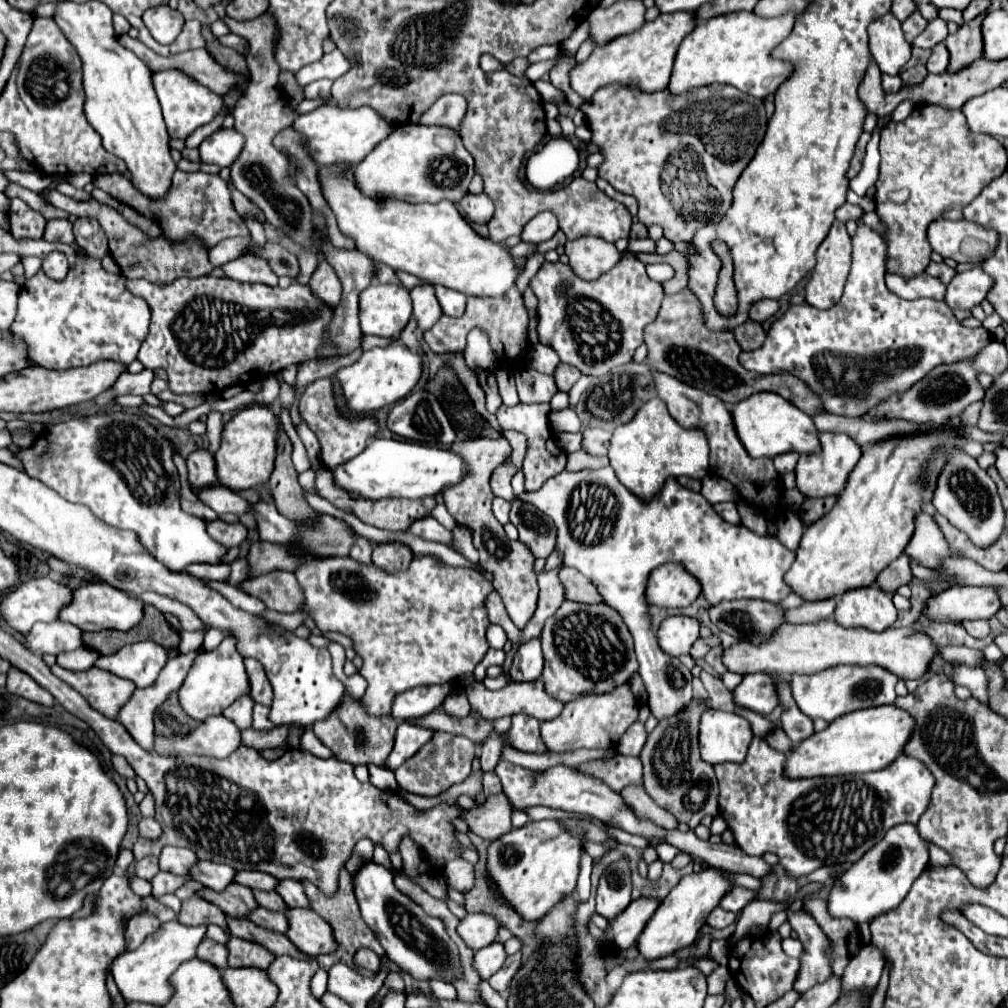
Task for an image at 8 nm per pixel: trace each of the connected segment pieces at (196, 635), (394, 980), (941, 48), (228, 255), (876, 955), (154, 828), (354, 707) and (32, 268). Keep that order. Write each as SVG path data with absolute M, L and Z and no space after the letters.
M207 627L199 629L199 631L181 631L181 643L179 643L179 653L189 653L193 649L199 649L203 643L203 635L205 635Z
M391 971L391 973L387 975L385 985L383 985L383 989L375 995L375 999L379 999L379 1001L381 1001L389 989L397 989L397 991L403 991L403 989L405 989L405 981L403 981L403 977L401 977L401 973L399 973L399 971Z
M939 43L939 45L933 47L933 53L927 61L927 71L929 73L945 73L947 65L949 65L949 53L947 53L945 45Z
M233 237L233 239L225 239L221 243L217 243L211 251L209 251L209 259L215 267L221 267L233 259L239 259L243 253L241 249L245 249L245 239L243 237Z
M871 943L863 945L859 955L853 957L845 969L843 993L851 989L865 989L865 993L869 993L871 989L875 989L879 983L883 965L885 965L883 953Z
M141 819L139 821L139 833L147 839L157 839L161 835L161 825L155 819Z
M345 691L345 701L341 701L341 705L329 713L329 717L315 721L313 731L329 749L335 751L335 757L341 761L347 761L351 765L383 765L383 761L389 757L389 751L393 749L397 725L399 723L393 717L371 717L365 711L361 699L353 699Z
M23 257L21 263L23 263L23 267L25 267L25 273L23 273L25 279L31 279L31 277L41 269L39 259L35 259L35 257Z

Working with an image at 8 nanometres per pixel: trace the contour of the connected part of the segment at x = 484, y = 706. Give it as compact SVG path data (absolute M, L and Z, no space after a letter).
M539 679L539 681L529 681L529 683L507 683L503 689L499 691L489 691L485 689L483 683L473 683L469 685L467 689L467 697L469 697L469 703L475 711L479 711L483 715L483 719L499 719L503 715L515 715L515 713L527 713L539 721L547 721L547 719L553 719L561 713L561 709L565 707L561 701L549 697L549 693L545 693L545 683Z

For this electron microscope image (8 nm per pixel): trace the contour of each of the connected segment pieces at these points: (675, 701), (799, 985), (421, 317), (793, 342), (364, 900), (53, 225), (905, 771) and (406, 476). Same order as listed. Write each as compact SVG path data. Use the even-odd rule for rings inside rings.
M607 465L603 469L553 475L539 491L523 491L517 495L517 499L531 503L553 519L559 529L557 549L565 553L563 563L579 569L597 587L603 601L621 613L635 639L639 675L647 687L649 707L657 721L675 717L689 707L693 699L693 675L677 657L667 655L659 647L657 635L651 631L650 606L645 591L649 573L655 567L663 565L665 561L681 561L685 569L701 581L709 605L717 605L725 599L763 599L777 603L791 593L783 581L783 575L795 561L795 553L785 549L775 537L759 537L743 525L729 525L713 511L703 495L681 487L677 479L667 479L661 493L655 495L651 503L643 503L617 481L613 469ZM581 483L605 485L617 497L617 517L613 531L597 545L583 545L573 539L565 521L571 493Z
M787 909L787 915L793 931L797 933L803 945L803 953L799 957L801 969L797 973L797 981L793 983L793 989L797 993L805 993L807 989L825 981L831 975L829 957L825 955L825 951L829 949L829 941L825 939L813 917L809 917L809 913L805 913L803 909L799 911Z
M421 285L421 287L411 289L411 299L413 299L413 315L419 323L419 329L421 331L431 329L443 315L433 287Z
M863 219L857 221L857 233L853 235L851 241L853 241L853 263L841 301L827 311L819 311L807 303L791 305L789 311L771 325L765 345L755 351L743 351L739 355L739 361L745 369L763 375L789 371L801 377L815 393L819 393L829 413L843 417L865 417L871 407L879 405L891 393L907 391L913 383L921 381L925 373L929 373L937 365L973 359L985 345L991 343L993 337L985 327L977 329L963 327L943 301L935 299L905 301L895 293L891 293L885 285L885 261L887 261L885 239L867 225L863 225Z
M373 861L361 863L351 875L351 881L357 903L361 907L361 915L381 941L387 959L391 959L417 981L443 979L451 983L453 977L461 971L459 953L457 945L445 933L443 921L429 917L413 899L403 895L393 885L393 875L383 865L377 865Z
M51 219L47 221L45 241L61 241L67 245L75 245L73 241L73 225L67 219Z
M755 737L751 741L749 753L745 757L743 763L725 763L725 765L715 765L715 775L719 781L719 813L725 819L725 823L729 825L729 829L733 829L735 833L735 841L741 849L749 849L755 853L763 853L761 849L769 849L769 853L777 853L781 859L781 865L789 869L791 875L799 877L799 875L807 875L823 865L839 865L845 861L857 861L865 851L869 851L877 841L883 839L883 835L887 833L887 829L899 825L899 823L917 823L917 819L923 815L923 811L927 809L929 801L931 801L931 791L935 785L935 777L929 773L929 769L925 769L925 765L921 765L921 761L901 753L901 757L897 757L897 761L893 761L893 765L887 765L885 769L873 771L873 773L861 773L861 775L843 775L843 777L813 777L813 779L787 779L783 775L783 763L785 763L785 755L777 753L775 749L771 749L763 739Z
M373 439L361 455L335 469L335 485L343 491L357 493L365 499L425 499L435 497L445 489L457 485L457 481L461 481L461 477L465 477L467 471L469 469L465 461L461 461L461 457L457 457L457 453L449 449L425 447L397 439Z

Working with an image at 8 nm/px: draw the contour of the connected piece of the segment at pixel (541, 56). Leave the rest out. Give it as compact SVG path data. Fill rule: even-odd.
M541 45L529 55L529 65L537 63L537 61L553 59L553 57L557 57L557 53L559 53L559 45Z

